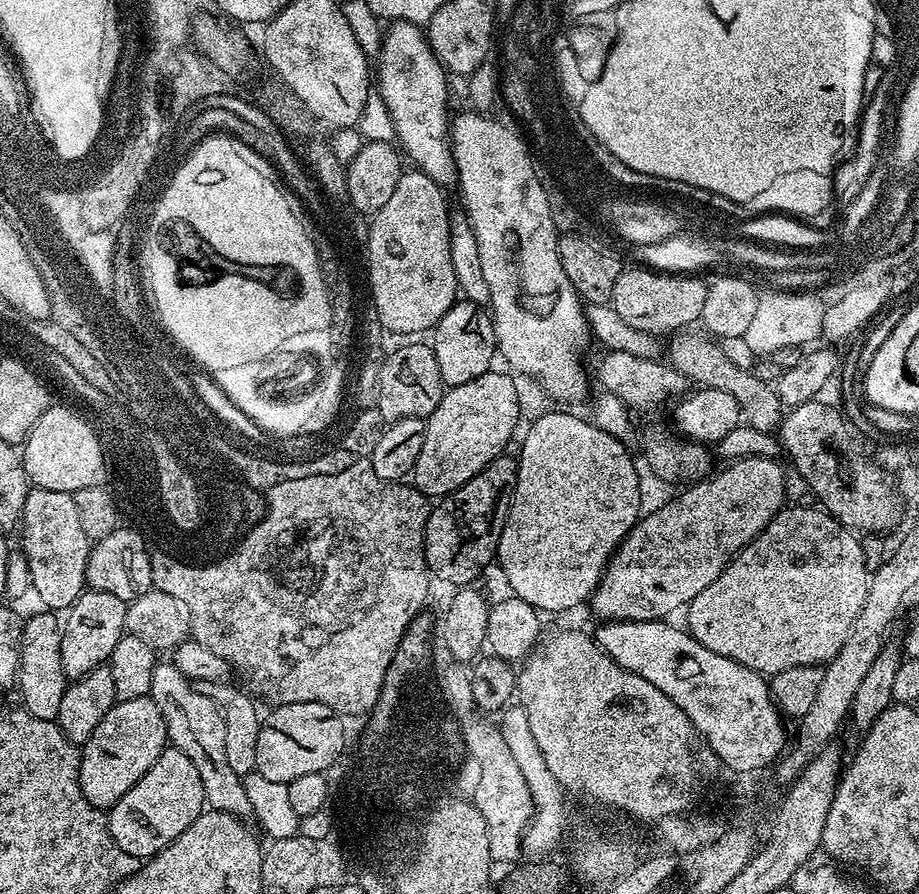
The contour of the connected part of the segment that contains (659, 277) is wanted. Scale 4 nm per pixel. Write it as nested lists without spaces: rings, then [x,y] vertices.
[[[647,266],[635,267],[625,267],[618,274],[618,282],[614,282],[614,294],[610,301],[610,306],[618,310],[618,318],[622,318],[626,326],[634,326],[634,330],[664,338],[687,329],[700,320],[702,306],[706,306],[708,284],[700,281],[699,275],[669,274]]]

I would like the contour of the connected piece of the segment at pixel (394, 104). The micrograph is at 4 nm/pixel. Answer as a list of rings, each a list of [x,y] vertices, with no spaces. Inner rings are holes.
[[[398,20],[387,25],[383,33],[374,80],[380,83],[378,95],[388,107],[395,137],[400,140],[403,155],[441,186],[457,179],[452,162],[450,111],[448,112],[449,73],[428,45],[426,32],[419,24]]]

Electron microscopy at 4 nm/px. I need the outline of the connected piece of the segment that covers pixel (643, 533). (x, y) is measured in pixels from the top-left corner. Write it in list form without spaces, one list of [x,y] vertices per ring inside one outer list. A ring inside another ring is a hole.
[[[748,456],[745,460],[736,460],[729,468],[720,473],[709,475],[687,485],[685,492],[677,494],[673,500],[665,502],[652,513],[641,515],[635,526],[626,534],[626,538],[616,547],[616,552],[604,567],[598,586],[590,597],[592,612],[597,621],[614,620],[662,620],[671,617],[675,608],[683,609],[722,570],[744,549],[751,544],[763,528],[785,507],[784,472],[776,460],[768,456]]]

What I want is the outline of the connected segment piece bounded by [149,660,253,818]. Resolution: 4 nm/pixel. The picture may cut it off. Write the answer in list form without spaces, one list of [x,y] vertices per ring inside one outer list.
[[[164,660],[156,665],[149,696],[158,710],[162,711],[169,745],[185,753],[186,758],[190,758],[190,762],[194,762],[194,767],[198,769],[207,807],[213,812],[225,812],[241,818],[251,817],[253,809],[246,796],[242,777],[234,774],[226,758],[226,722],[216,700],[201,694],[174,662]]]

